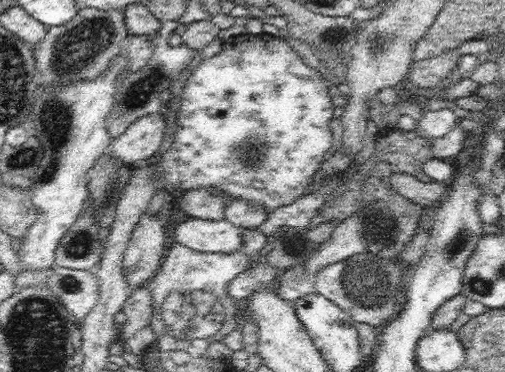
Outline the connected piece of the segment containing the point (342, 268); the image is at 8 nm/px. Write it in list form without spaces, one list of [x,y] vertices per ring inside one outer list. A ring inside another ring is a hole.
[[[368,249],[350,256],[347,260],[327,264],[314,277],[314,288],[317,292],[348,312],[355,322],[364,322],[374,327],[385,326],[391,316],[397,316],[394,306],[397,306],[403,278],[399,269],[395,265],[391,266],[387,258],[377,257],[377,254]]]

